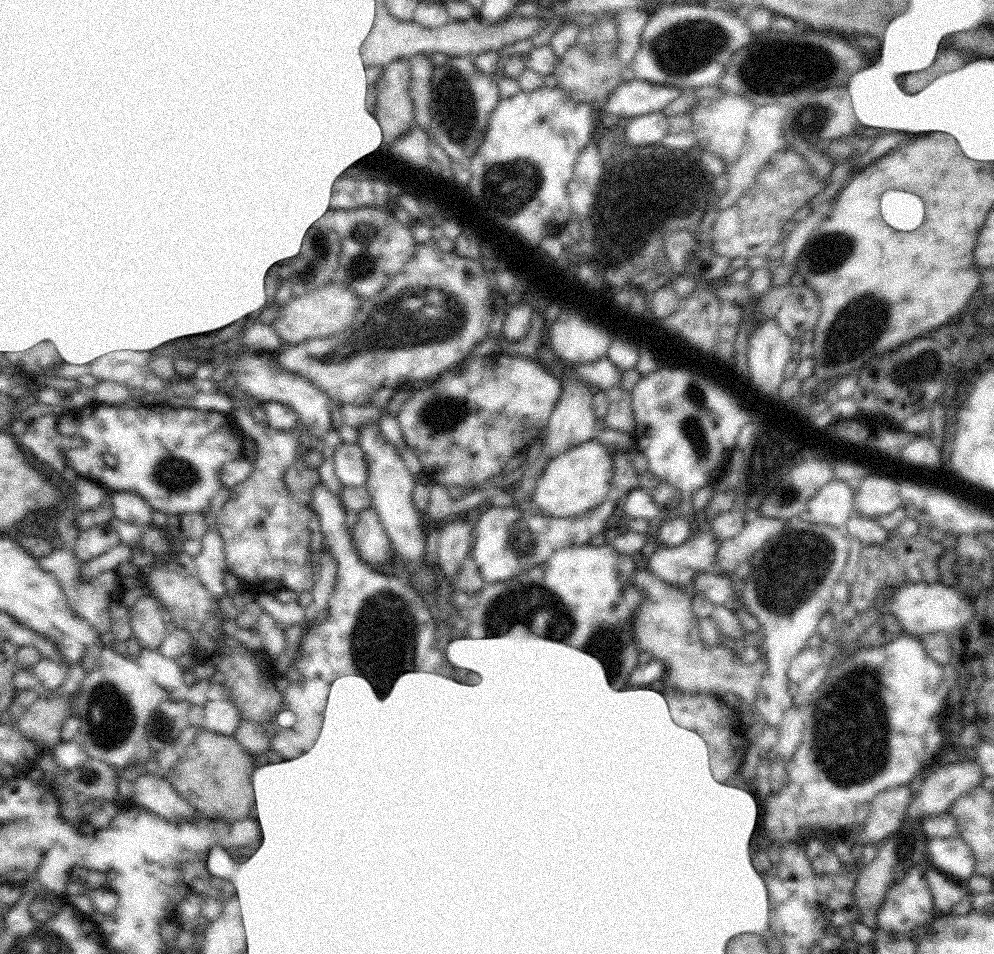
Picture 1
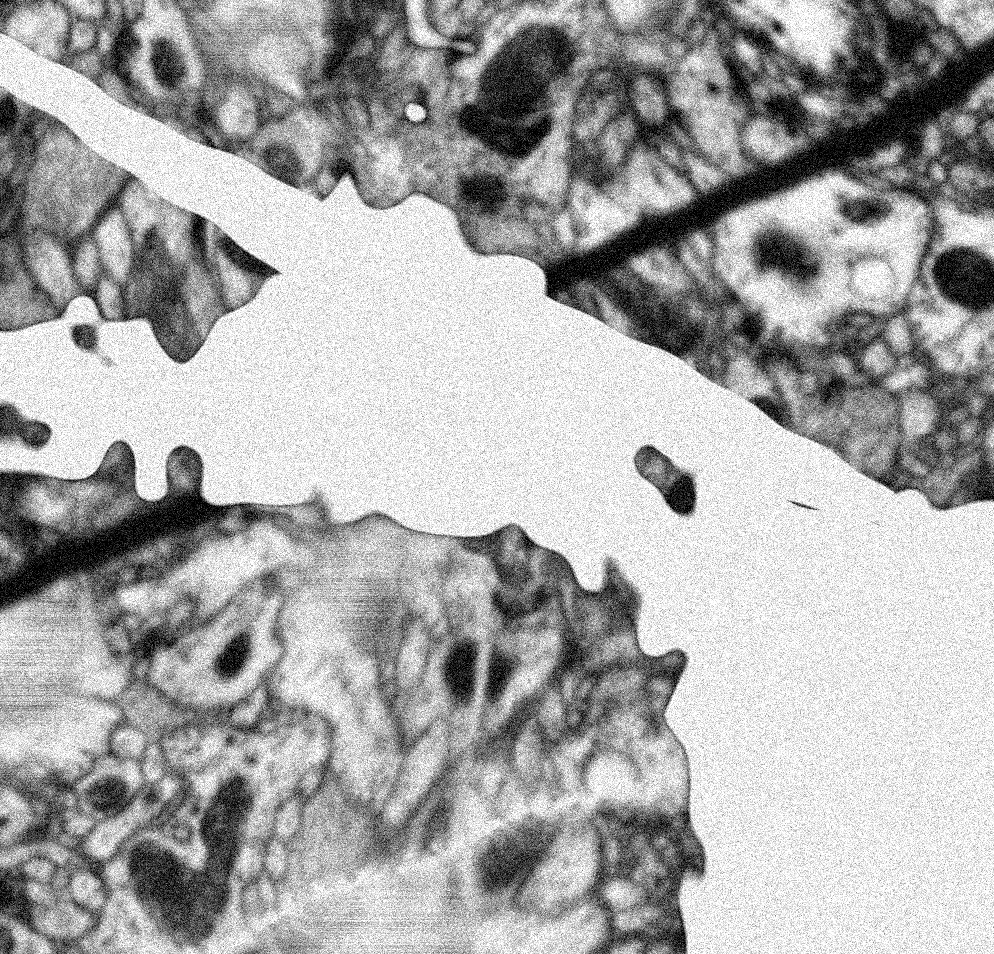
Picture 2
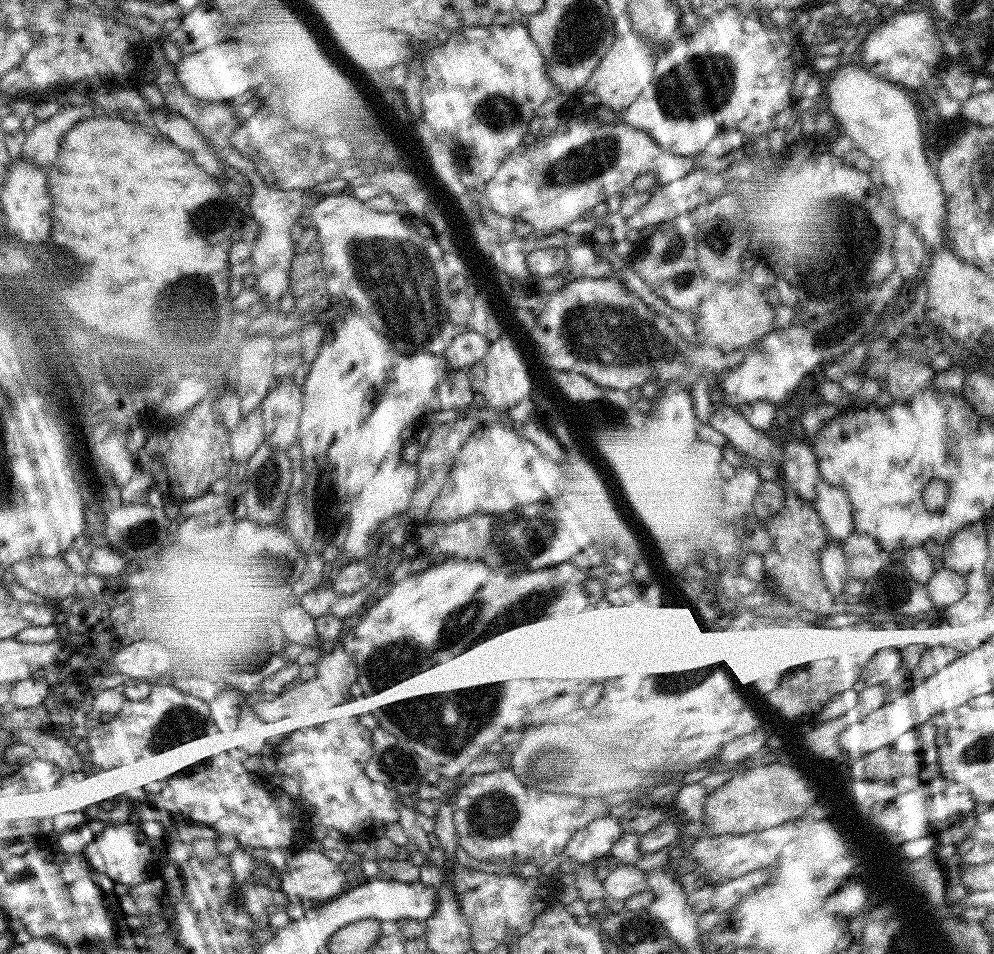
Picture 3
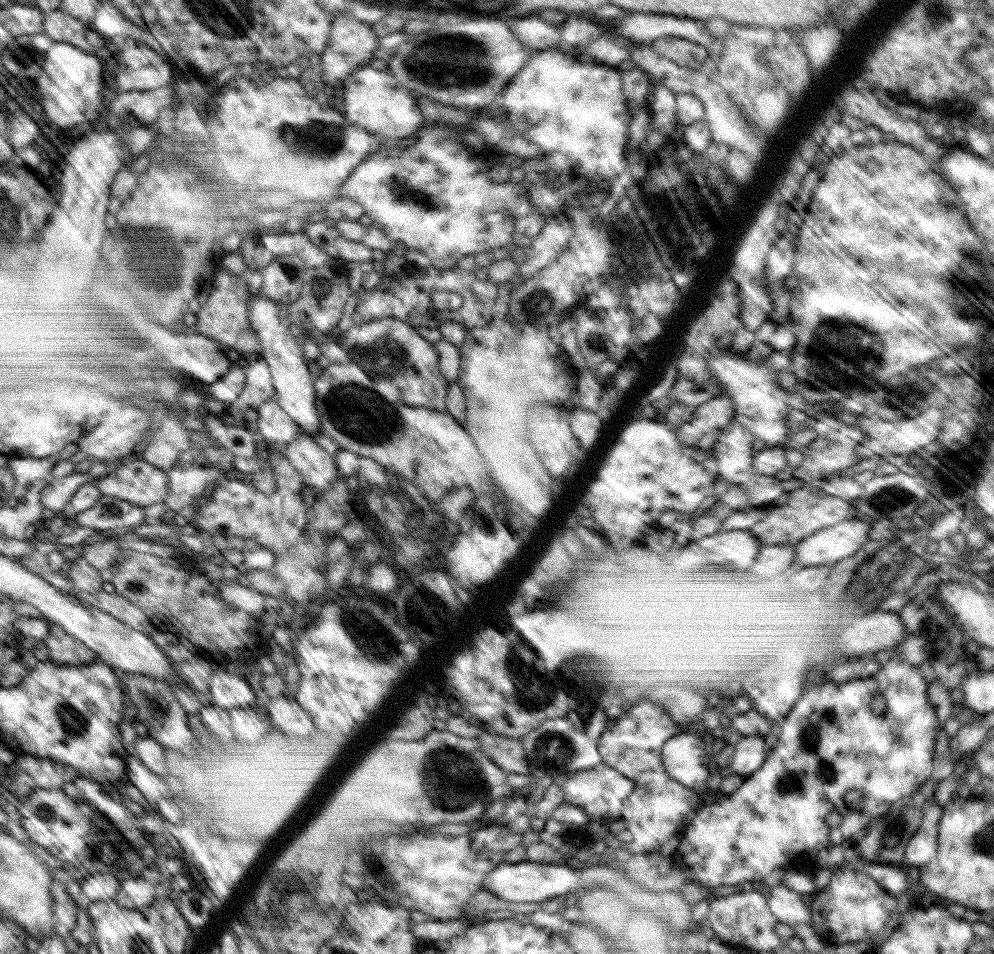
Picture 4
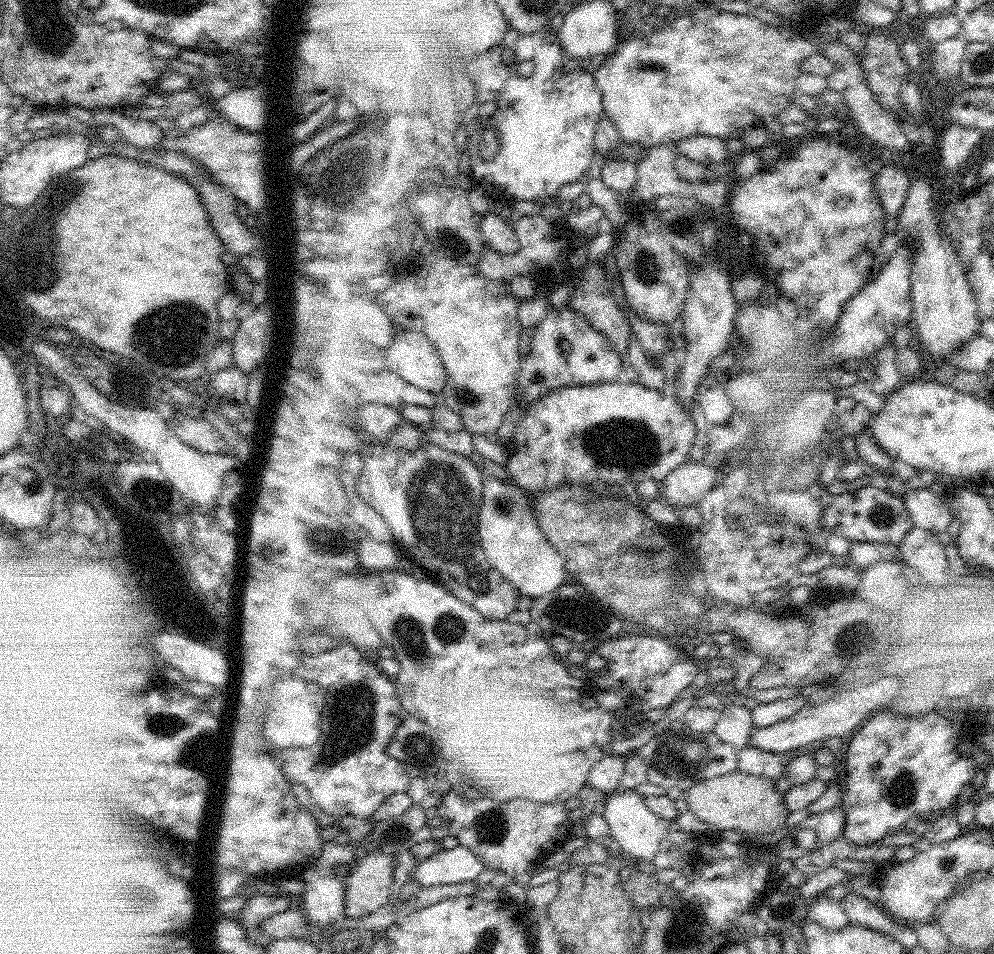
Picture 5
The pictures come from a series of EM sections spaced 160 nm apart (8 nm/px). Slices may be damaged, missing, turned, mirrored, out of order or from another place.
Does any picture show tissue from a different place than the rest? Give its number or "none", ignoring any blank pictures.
2

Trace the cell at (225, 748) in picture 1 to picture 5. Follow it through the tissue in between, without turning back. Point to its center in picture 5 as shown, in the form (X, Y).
(738, 801)

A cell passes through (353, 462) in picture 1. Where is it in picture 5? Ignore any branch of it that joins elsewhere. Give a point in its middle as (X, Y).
(723, 439)

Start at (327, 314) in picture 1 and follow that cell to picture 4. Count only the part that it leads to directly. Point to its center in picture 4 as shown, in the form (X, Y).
(224, 317)

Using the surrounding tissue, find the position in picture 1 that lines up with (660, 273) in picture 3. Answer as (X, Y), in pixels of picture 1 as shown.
(386, 262)

